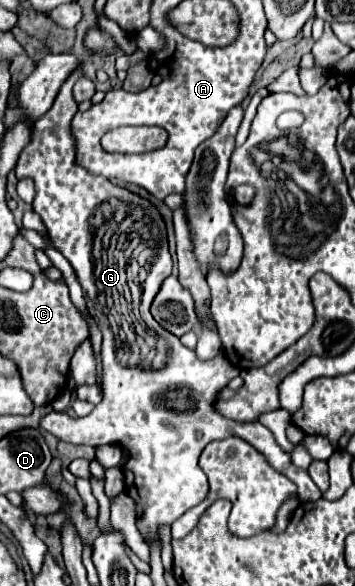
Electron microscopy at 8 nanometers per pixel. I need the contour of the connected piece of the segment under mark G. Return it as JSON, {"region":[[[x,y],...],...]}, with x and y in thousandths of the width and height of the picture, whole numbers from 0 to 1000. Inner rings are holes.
{"region":[[[231,111],[208,118],[208,125],[197,125],[197,131],[180,138],[141,189],[101,206],[85,244],[51,268],[45,302],[85,302],[96,309],[101,336],[90,353],[124,374],[152,425],[163,425],[208,456],[237,493],[248,531],[287,565],[282,650],[293,681],[242,712],[211,715],[186,703],[146,701],[113,718],[113,729],[124,729],[169,753],[203,759],[282,763],[321,756],[349,763],[366,773],[361,797],[349,794],[352,834],[383,852],[389,903],[400,916],[428,916],[439,927],[451,927],[445,896],[485,896],[485,889],[496,889],[513,875],[575,855],[586,824],[580,811],[558,797],[558,780],[569,766],[603,749],[687,749],[721,763],[777,804],[800,807],[839,828],[839,845],[851,855],[896,855],[907,838],[873,817],[868,804],[823,794],[817,776],[777,756],[755,729],[727,718],[670,722],[608,701],[603,688],[620,664],[631,664],[648,647],[676,637],[676,630],[654,623],[631,602],[592,616],[558,613],[541,596],[518,592],[501,575],[456,561],[423,538],[428,507],[451,497],[456,480],[485,466],[468,384],[423,343],[366,329],[349,319],[315,316],[287,299],[259,299],[237,285],[214,282],[214,237],[197,210],[220,189],[220,176],[203,166],[203,148],[225,131]],[[310,340],[400,350],[406,357],[423,357],[434,370],[434,387],[411,411],[394,401],[394,418],[361,432],[344,432],[338,425],[332,439],[310,435],[310,418],[287,418],[287,425],[270,418],[276,398],[270,387],[259,387],[265,357]],[[383,561],[417,561],[423,575],[406,589],[383,589]],[[445,599],[468,602],[468,619],[451,630],[439,630],[439,623],[428,626],[423,609],[423,602],[439,606]]]}

